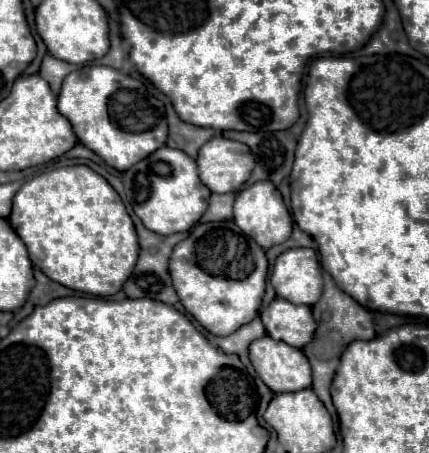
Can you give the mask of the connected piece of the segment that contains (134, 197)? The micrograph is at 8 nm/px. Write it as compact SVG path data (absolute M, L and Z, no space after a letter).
M164 146L156 150L152 156L134 164L128 172L124 172L124 190L126 202L132 206L136 216L144 222L144 226L156 234L176 234L190 230L206 212L210 190L202 184L198 176L196 160L186 152Z

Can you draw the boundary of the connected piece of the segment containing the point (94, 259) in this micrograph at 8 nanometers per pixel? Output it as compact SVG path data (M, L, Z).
M82 164L56 168L28 180L14 196L14 206L8 222L24 240L32 264L54 282L78 292L94 296L112 296L120 292L138 260L140 246L136 238L136 228L130 214L126 212L122 198L106 182L106 178Z

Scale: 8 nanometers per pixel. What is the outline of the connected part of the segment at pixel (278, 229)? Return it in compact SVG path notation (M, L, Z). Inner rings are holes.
M270 180L254 182L252 186L248 186L236 194L234 222L240 226L240 230L246 236L252 236L264 250L268 250L276 244L282 244L292 234L292 216L290 216L288 208L284 206L282 194Z

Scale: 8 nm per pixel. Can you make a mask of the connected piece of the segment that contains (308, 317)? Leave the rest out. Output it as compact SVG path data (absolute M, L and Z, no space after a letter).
M274 298L268 308L260 312L268 336L284 340L294 348L304 348L316 330L310 306L296 306L284 298Z

